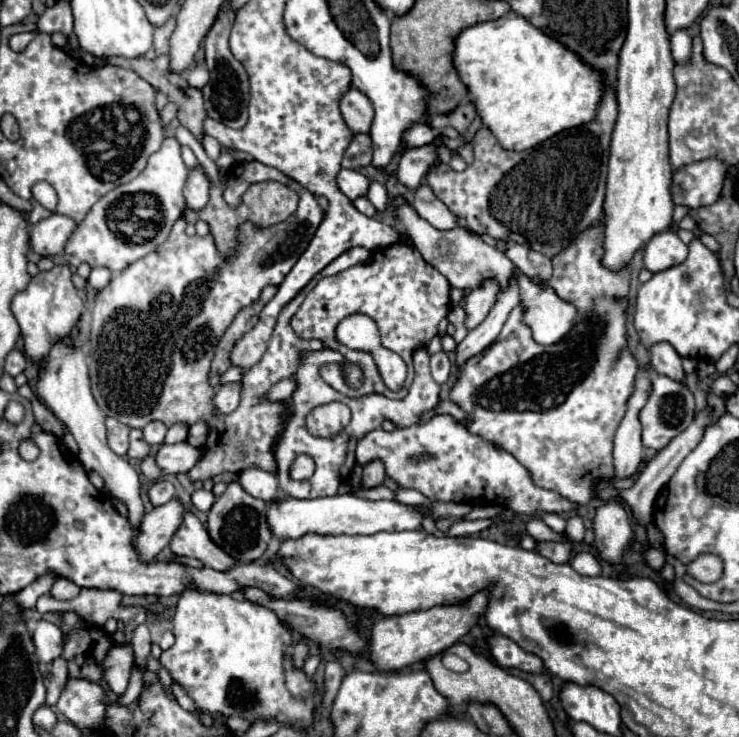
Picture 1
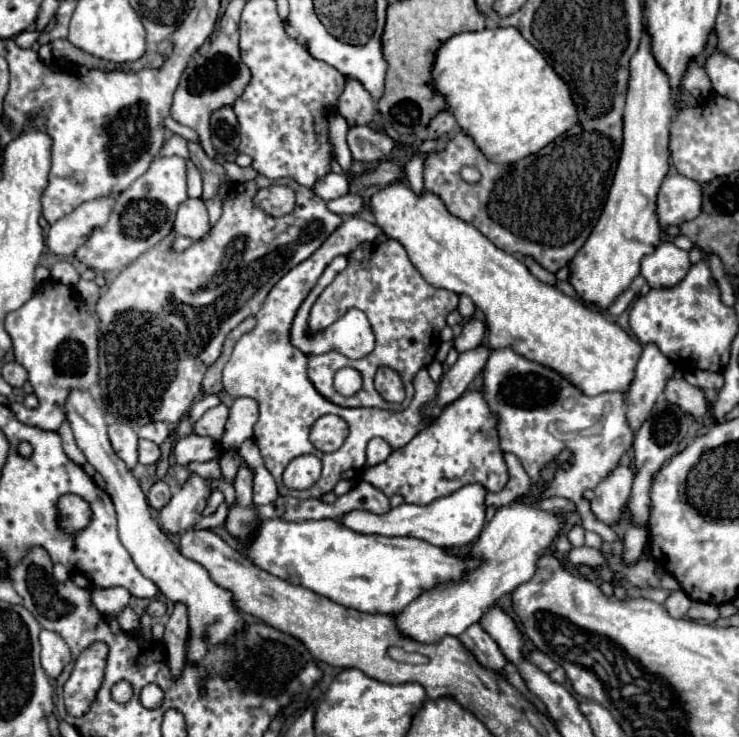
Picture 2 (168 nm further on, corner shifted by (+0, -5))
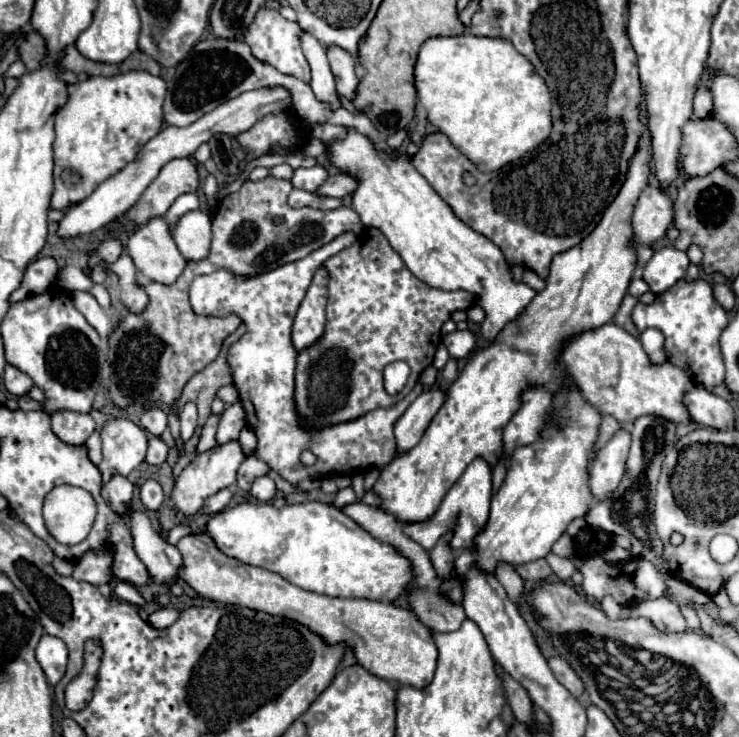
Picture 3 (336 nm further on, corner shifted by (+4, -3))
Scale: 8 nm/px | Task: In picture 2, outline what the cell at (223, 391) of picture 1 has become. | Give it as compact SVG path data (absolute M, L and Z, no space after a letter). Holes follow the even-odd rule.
M224 405L212 407L194 423L194 433L208 435L208 437L214 437L216 441L220 441L226 421L228 421L228 407L224 407Z

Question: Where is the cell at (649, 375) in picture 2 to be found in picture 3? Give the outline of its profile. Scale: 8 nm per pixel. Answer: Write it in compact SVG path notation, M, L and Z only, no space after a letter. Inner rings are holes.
M646 329L640 335L640 343L650 357L654 365L664 365L666 363L666 353L664 353L664 335L658 329Z

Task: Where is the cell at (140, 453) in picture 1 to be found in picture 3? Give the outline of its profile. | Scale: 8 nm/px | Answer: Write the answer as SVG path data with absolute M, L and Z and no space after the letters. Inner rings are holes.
M148 437L148 451L146 451L146 463L150 465L160 465L166 461L168 447L160 437Z

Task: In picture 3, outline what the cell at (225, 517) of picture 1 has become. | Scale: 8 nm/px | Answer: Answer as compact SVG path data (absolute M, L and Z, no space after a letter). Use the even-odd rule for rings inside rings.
M256 455L246 457L246 459L242 461L242 465L240 465L240 469L238 469L238 481L236 481L236 485L238 485L240 489L250 489L250 487L252 487L252 481L254 481L256 477L266 475L268 469L270 469L270 467L268 467L264 461L260 461Z

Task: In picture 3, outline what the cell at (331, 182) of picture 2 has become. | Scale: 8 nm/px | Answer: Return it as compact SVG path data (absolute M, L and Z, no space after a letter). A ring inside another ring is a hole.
M316 165L312 169L296 169L292 175L292 185L296 189L314 193L320 185L324 185L326 179L328 179L328 171L322 165Z

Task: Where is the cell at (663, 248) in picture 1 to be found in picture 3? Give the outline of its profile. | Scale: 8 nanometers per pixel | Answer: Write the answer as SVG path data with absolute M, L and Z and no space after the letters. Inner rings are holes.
M668 245L668 247L658 249L652 255L652 259L644 265L642 279L650 285L650 291L658 295L670 289L676 281L680 281L686 275L688 265L690 265L688 255Z

